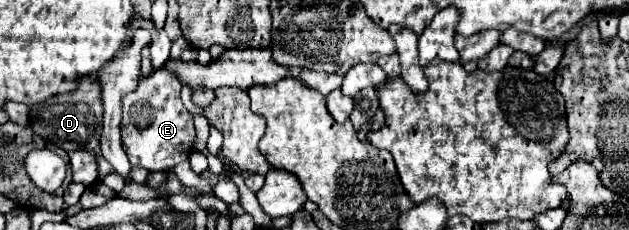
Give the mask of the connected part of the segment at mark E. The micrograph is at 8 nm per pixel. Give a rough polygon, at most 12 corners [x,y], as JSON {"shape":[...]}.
{"shape":[[158,70],[122,98],[132,166],[168,172],[196,130],[174,76]]}

